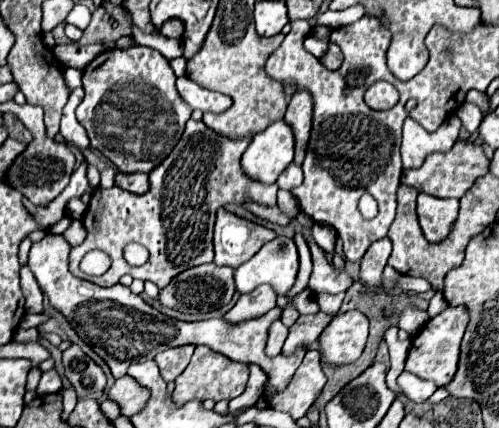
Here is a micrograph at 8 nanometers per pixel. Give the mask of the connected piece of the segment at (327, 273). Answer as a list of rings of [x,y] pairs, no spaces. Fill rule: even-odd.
[[[312,224],[304,226],[302,230],[308,246],[310,246],[310,254],[312,254],[312,260],[314,260],[314,270],[312,270],[308,287],[313,293],[330,292],[330,294],[340,294],[340,292],[346,292],[350,286],[352,286],[352,278],[350,274],[346,274],[344,270],[336,270],[324,250],[314,242],[314,236],[312,236]]]

